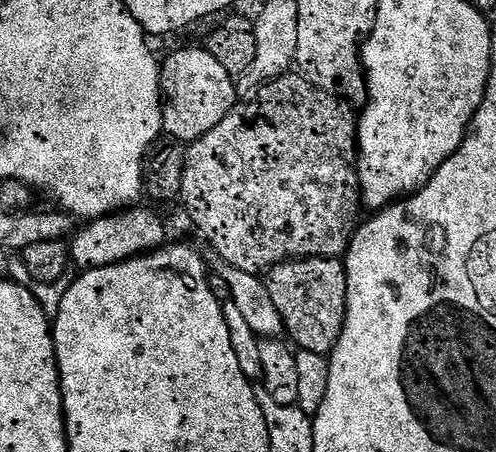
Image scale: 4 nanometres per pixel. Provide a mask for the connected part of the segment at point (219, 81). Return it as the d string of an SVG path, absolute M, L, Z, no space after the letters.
M205 48L168 54L165 55L166 62L164 58L160 66L164 99L162 128L174 141L189 144L212 132L212 128L216 128L216 124L220 124L220 120L234 109L240 95L235 75L228 73L220 65L220 60Z

